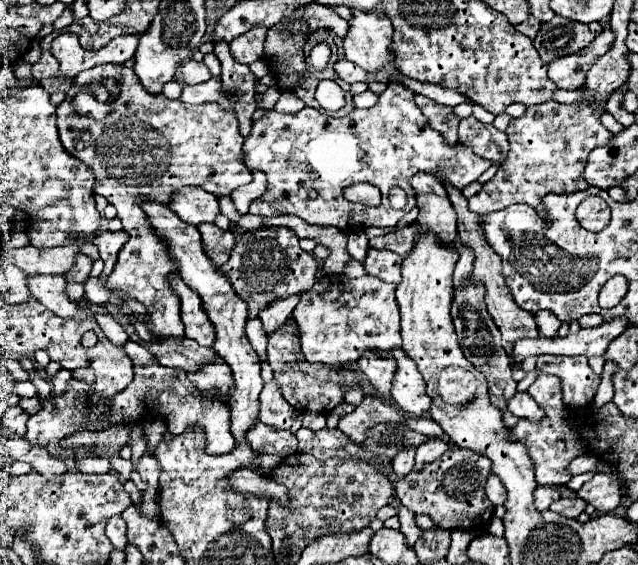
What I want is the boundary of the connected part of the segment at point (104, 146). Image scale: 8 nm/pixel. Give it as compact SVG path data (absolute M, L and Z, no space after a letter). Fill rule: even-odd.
M110 63L80 71L68 95L80 91L104 93L102 83L108 77L122 81L122 93L118 95L118 103L110 107L110 113L102 121L92 121L78 115L70 101L64 101L56 109L56 125L62 147L66 153L92 169L96 177L94 193L102 195L110 205L116 207L118 219L128 233L128 243L122 247L118 263L108 277L106 287L114 289L104 289L98 277L90 277L86 281L86 297L90 303L118 303L120 299L116 291L126 293L148 307L148 323L134 319L142 341L182 337L184 323L180 319L178 297L168 283L168 275L176 273L176 267L174 261L166 257L162 239L154 239L154 231L150 231L138 199L146 197L168 205L170 195L184 185L198 185L214 195L224 193L224 185L220 183L228 183L228 195L238 185L248 185L252 181L252 171L242 161L244 137L238 131L234 111L226 111L218 103L188 105L180 99L172 101L164 95L150 95L148 91L142 91L134 71L122 65Z

